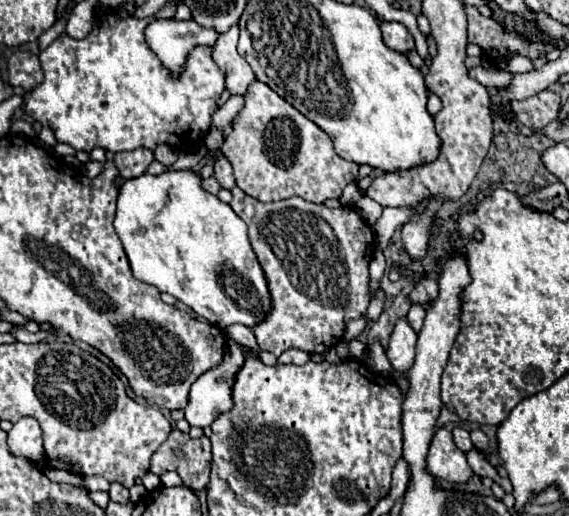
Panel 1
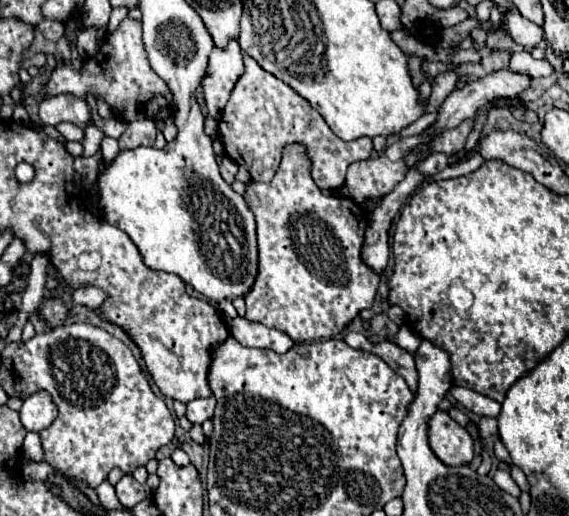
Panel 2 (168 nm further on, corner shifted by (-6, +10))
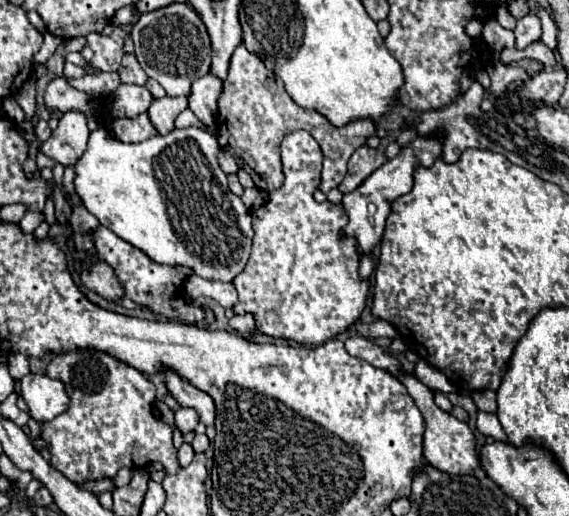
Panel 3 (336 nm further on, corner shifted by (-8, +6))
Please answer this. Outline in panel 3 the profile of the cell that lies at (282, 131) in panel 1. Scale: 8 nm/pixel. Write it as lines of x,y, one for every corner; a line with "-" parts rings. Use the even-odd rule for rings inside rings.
240,44
232,54
228,78
224,80
224,92
218,102
220,148
228,150
230,156
236,160
238,168
246,170
252,176
256,188
264,192
272,192
278,186
282,186
280,142
286,134
296,130
310,132
324,152
324,168
322,168
322,182
320,182
320,190
324,194
342,182
342,178
346,176
346,164
350,156
358,148
366,146
366,140
370,136
376,136
374,122
366,122
366,120
352,122
350,126
338,130
336,126
330,126
330,122
326,122
322,114
298,106
284,90
282,80
276,78
274,72
266,70
262,60
256,54
250,54

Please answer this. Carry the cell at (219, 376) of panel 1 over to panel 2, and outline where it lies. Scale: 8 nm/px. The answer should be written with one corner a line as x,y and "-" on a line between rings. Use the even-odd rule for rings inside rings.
214,396
192,400
192,402
186,404
186,418
188,418
192,424
202,424
204,420
212,418
212,414
214,414
214,406
216,406

